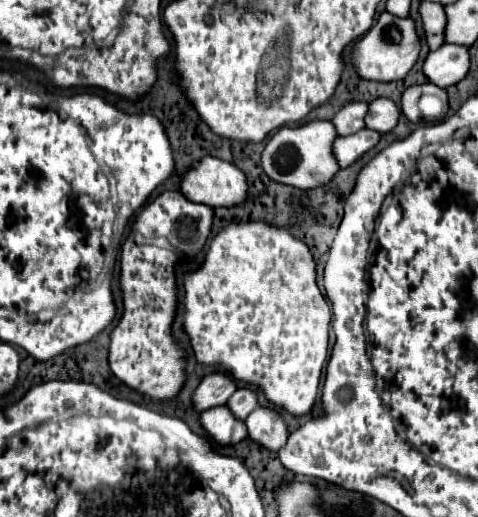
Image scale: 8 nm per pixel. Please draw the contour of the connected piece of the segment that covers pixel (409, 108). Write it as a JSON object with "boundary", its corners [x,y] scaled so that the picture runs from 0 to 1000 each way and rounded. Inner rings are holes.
{"boundary":[[[900,161],[854,168],[854,172],[845,176],[845,184],[841,184],[841,203],[837,203],[837,207],[841,207],[841,219],[845,219],[858,234],[866,234],[866,238],[879,238],[879,230],[883,230],[883,219],[879,219],[879,211],[874,211],[874,195],[879,195],[879,188],[883,188],[887,180],[908,180],[908,184],[921,184],[925,191],[933,191],[933,176],[921,172],[921,168],[912,168],[912,164],[900,164]]]}

